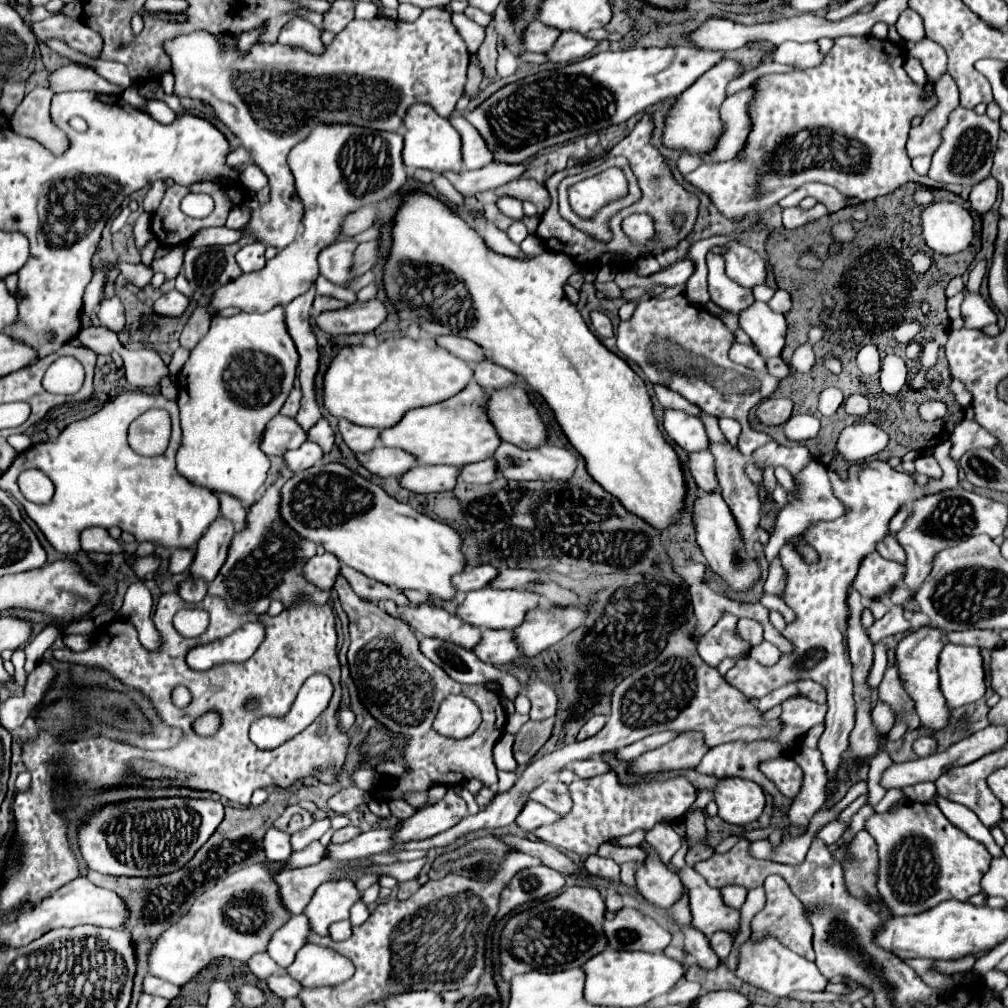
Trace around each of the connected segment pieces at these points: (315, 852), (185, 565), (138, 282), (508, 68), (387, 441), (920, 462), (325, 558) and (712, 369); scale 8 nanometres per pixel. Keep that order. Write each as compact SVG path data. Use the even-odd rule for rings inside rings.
M312 842L304 850L293 852L290 858L285 861L284 870L316 864L325 858L326 852L326 846L319 844L319 842Z
M175 548L171 554L169 570L171 572L185 572L193 564L195 558L195 548Z
M119 264L119 270L121 270L121 274L131 282L131 284L135 284L137 288L145 288L145 286L149 286L149 282L151 282L151 276L153 276L153 272L147 268L147 266L143 266L143 264Z
M499 48L499 62L497 62L497 72L501 78L511 76L519 66L519 60L513 56L509 48Z
M471 380L471 384L453 398L407 412L395 428L381 432L381 442L383 446L403 448L413 456L419 456L419 464L449 464L463 468L467 464L487 460L503 442L487 416L487 400L489 394Z
M919 456L915 460L915 466L917 466L917 474L925 474L933 480L939 480L943 476L943 470L939 468L939 464L935 462L933 456Z
M325 552L325 554L311 558L307 562L305 572L313 584L317 584L323 590L331 590L335 584L335 576L339 574L339 568L341 568L339 558L333 556L331 552Z
M683 294L671 300L641 300L633 316L627 322L621 322L615 332L619 352L635 362L651 384L665 384L701 410L741 422L737 447L749 458L757 448L773 440L769 434L759 434L749 426L749 410L777 390L779 378L731 362L727 358L727 350L731 348L731 342L727 340L729 334L731 332L719 324L717 316L691 306ZM675 372L699 376L701 380L671 380L671 374Z

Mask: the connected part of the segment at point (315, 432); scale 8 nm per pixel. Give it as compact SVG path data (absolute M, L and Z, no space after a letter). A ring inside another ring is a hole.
M319 418L319 422L307 434L309 434L309 440L315 440L325 452L331 450L333 440L335 440L335 434L333 434L327 418Z

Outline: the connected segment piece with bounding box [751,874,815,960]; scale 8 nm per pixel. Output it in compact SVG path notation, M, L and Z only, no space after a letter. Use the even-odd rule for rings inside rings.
M777 874L767 876L765 892L767 892L767 904L751 922L751 930L753 930L751 940L761 940L761 938L767 938L767 936L773 936L783 946L787 946L789 950L797 952L799 956L805 956L805 960L815 960L815 952L811 948L813 928L811 928L811 924L803 916L805 910L803 910L803 904L799 902L799 898L791 892L787 882L781 876L777 876Z

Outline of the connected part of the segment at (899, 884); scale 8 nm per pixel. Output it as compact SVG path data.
M907 802L901 806L891 806L885 814L873 814L865 822L865 830L873 836L879 854L879 872L877 872L877 890L883 902L891 908L895 916L921 914L943 900L967 902L967 898L981 892L981 878L989 870L991 854L983 844L963 836L935 804Z

